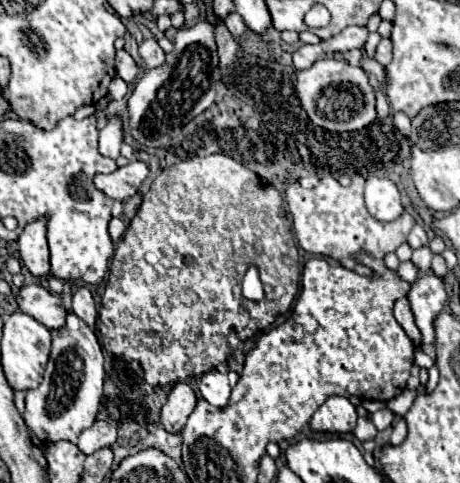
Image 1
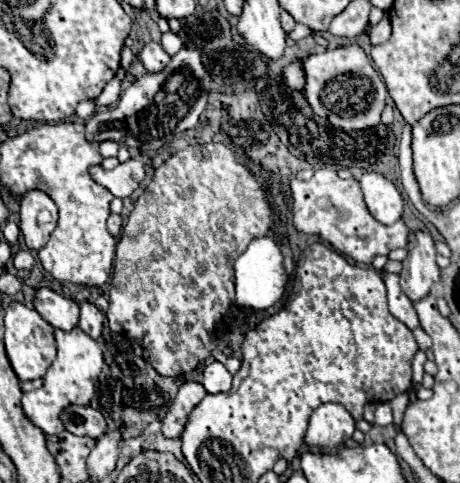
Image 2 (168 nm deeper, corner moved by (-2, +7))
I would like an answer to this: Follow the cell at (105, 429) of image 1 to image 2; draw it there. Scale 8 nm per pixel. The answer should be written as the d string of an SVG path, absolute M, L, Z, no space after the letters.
M70 404L68 408L64 408L64 412L60 414L60 420L64 424L64 428L76 436L90 436L90 438L100 438L106 432L106 420L104 416L90 408L90 406L78 406L78 404Z

